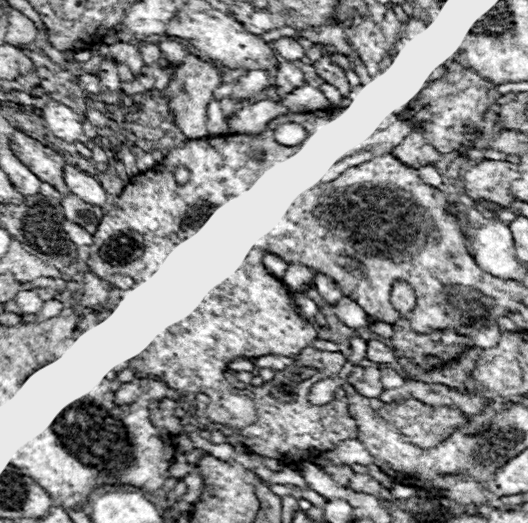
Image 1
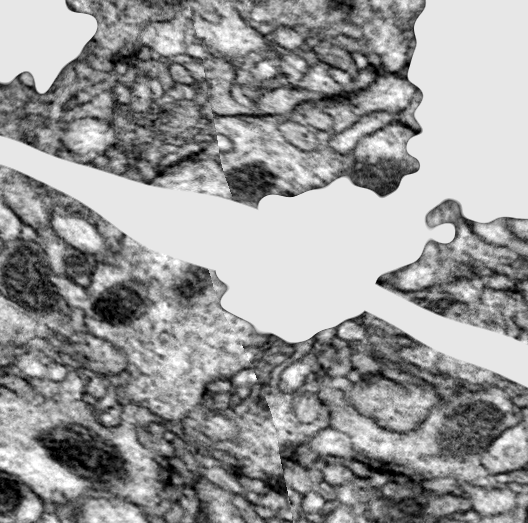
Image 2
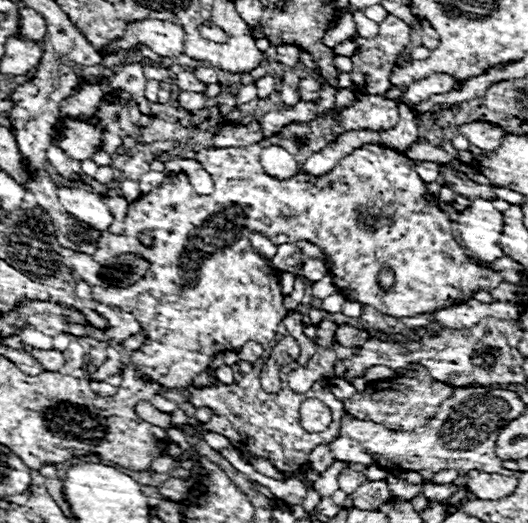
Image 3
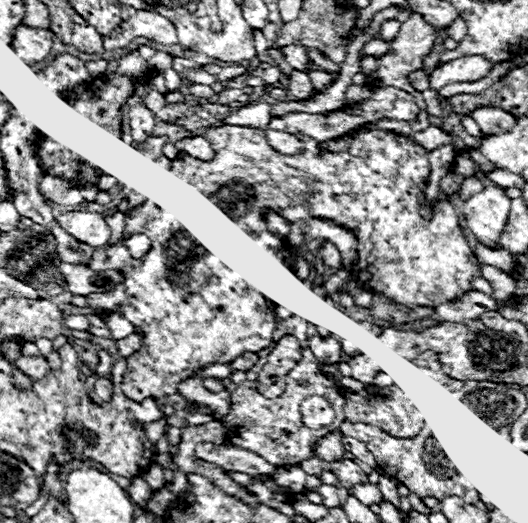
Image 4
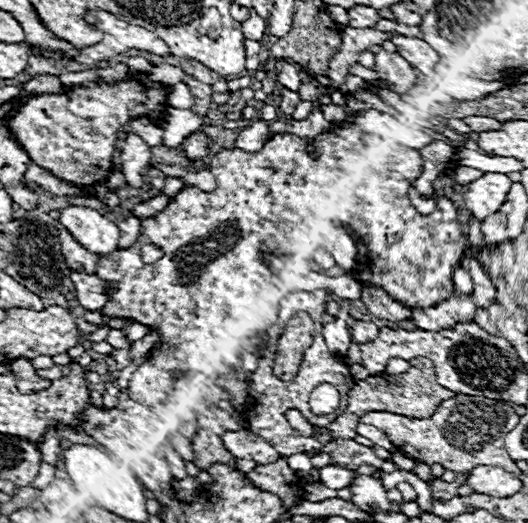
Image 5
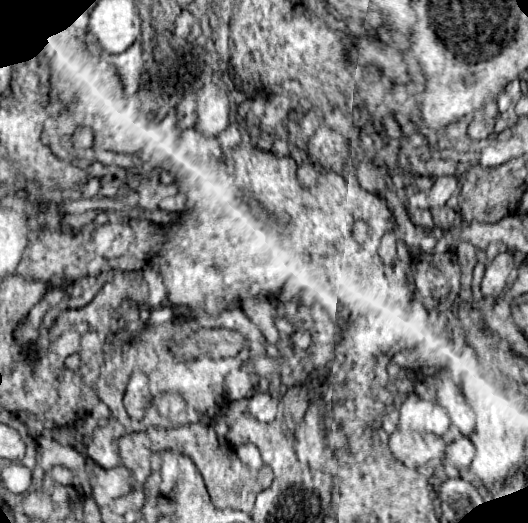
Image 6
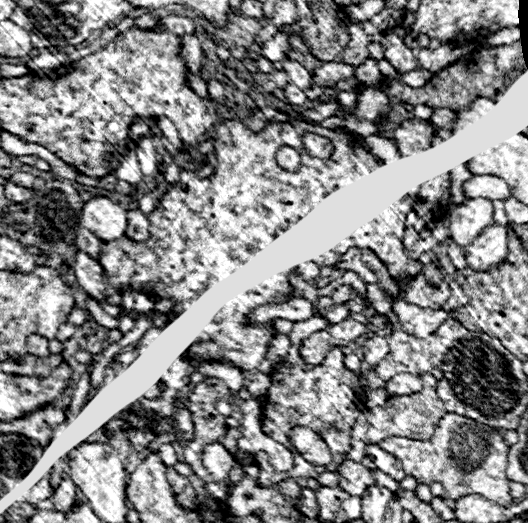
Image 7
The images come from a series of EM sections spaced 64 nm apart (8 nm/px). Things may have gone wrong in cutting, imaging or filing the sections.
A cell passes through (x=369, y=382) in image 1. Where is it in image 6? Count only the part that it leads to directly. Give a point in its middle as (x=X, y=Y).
(x=292, y=520)

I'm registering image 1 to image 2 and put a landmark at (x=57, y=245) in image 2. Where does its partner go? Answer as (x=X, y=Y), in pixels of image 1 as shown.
(x=71, y=199)

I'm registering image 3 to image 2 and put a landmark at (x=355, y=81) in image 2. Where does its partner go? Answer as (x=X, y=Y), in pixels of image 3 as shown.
(x=339, y=97)

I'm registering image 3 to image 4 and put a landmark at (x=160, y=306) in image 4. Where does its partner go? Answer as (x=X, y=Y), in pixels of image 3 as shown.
(x=170, y=301)

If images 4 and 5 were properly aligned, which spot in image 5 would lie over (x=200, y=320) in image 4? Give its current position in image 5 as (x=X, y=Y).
(x=206, y=319)

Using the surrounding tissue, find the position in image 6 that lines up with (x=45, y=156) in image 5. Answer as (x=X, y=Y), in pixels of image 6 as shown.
(x=242, y=33)

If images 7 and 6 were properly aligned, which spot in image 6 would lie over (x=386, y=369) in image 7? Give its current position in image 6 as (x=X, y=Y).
(x=252, y=430)

